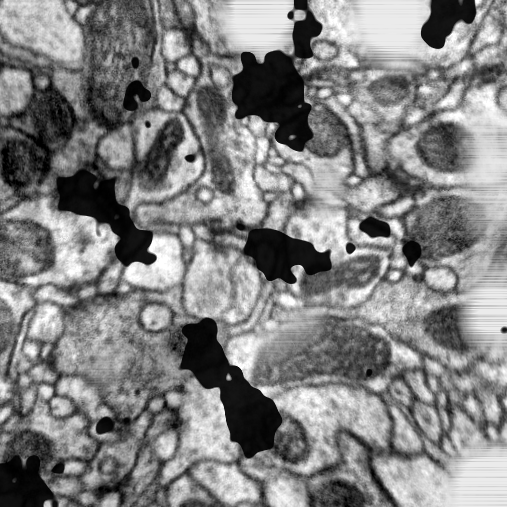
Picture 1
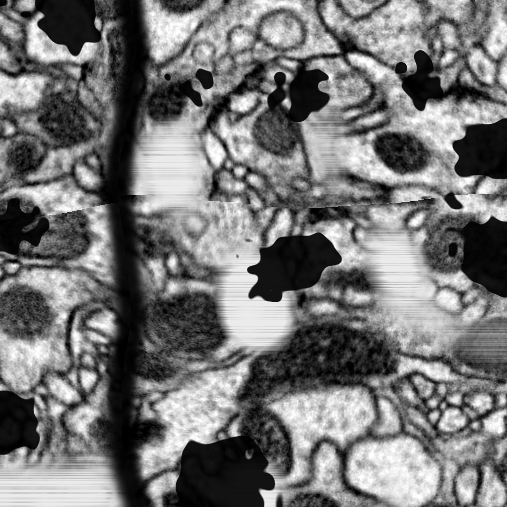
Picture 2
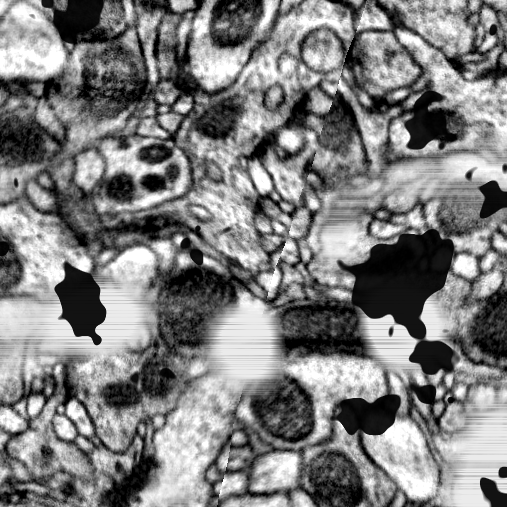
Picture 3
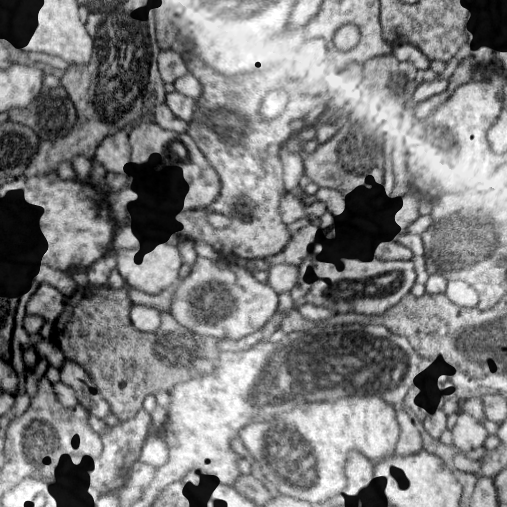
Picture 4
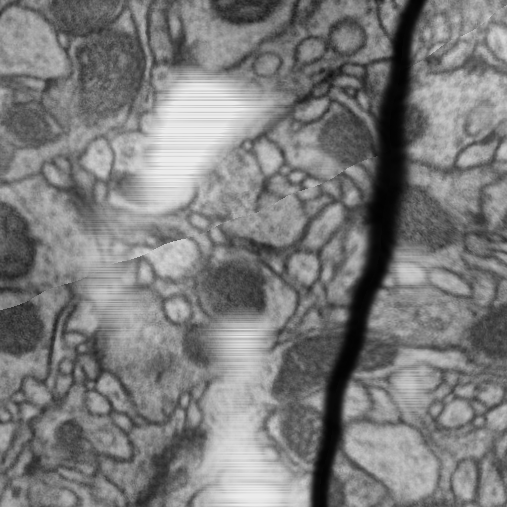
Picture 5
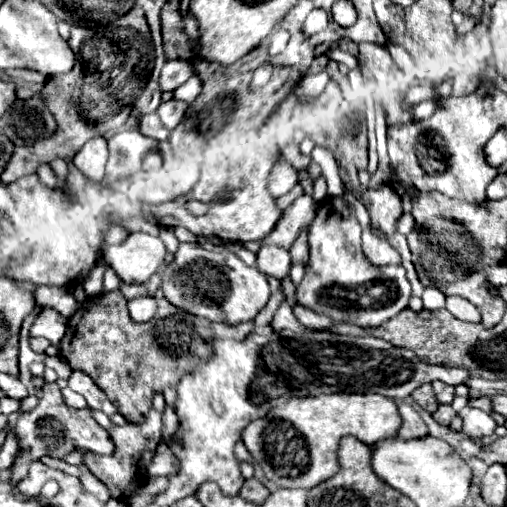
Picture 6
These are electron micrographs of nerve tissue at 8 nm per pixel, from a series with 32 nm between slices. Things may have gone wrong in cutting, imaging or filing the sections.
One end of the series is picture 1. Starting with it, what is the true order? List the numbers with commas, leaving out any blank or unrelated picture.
1, 4, 6, 5, 2, 3

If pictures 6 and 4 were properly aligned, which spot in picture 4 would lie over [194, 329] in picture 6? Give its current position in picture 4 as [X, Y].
[194, 348]

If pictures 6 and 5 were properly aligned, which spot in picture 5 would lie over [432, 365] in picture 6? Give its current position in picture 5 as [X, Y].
[419, 347]

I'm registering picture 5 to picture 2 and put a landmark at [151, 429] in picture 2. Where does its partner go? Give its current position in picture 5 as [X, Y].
[195, 436]

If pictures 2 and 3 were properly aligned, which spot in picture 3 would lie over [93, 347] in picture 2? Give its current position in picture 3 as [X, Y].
[42, 372]

